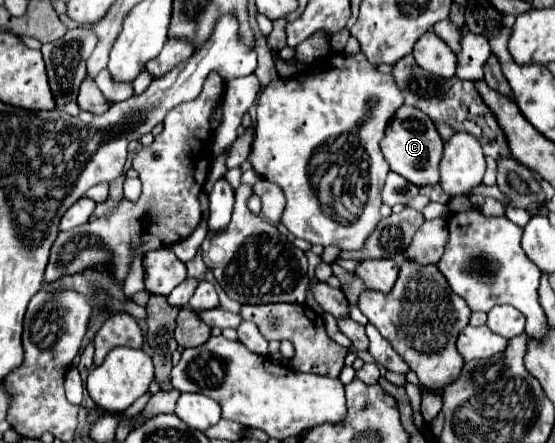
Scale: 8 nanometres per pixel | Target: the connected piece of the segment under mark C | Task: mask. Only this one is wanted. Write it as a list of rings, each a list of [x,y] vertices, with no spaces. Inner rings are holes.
[[[403,105],[391,121],[385,139],[381,141],[381,151],[393,173],[399,173],[409,183],[423,187],[439,183],[439,161],[443,157],[443,145],[445,143],[437,133],[435,123],[423,111]]]

